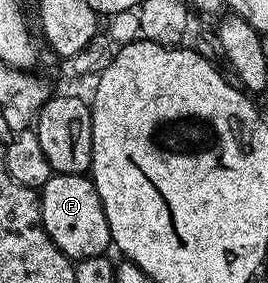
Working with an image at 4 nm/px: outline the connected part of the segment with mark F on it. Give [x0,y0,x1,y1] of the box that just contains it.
[39,174,112,261]

